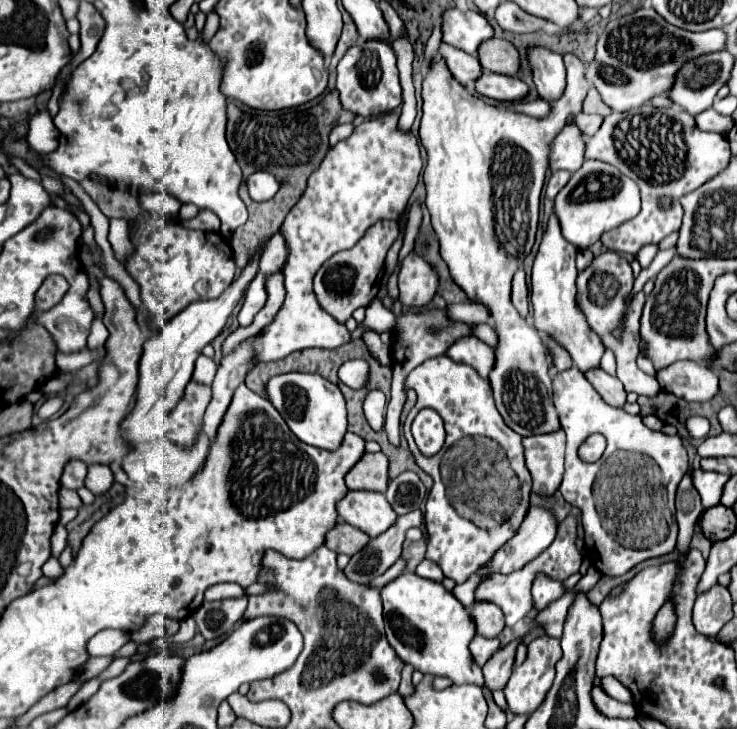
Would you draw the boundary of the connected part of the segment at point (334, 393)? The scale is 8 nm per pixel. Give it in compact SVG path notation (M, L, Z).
M289 372L273 376L273 380L265 384L265 394L301 442L323 450L337 450L341 446L347 432L347 410L345 398L335 384L319 374Z

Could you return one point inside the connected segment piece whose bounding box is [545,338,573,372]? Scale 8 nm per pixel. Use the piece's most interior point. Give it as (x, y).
(561, 359)

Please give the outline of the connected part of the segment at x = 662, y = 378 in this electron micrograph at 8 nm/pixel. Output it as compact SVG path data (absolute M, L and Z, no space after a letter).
M681 360L657 372L657 380L665 392L689 402L707 402L717 394L717 374L705 364Z

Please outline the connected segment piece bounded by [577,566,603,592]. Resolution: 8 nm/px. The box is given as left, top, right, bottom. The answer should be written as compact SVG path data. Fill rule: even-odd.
M591 566L591 568L587 570L587 574L581 578L581 582L577 584L577 590L579 590L579 592L589 592L589 590L599 582L599 578L601 578L601 576L603 576L603 574L601 574L601 572L597 572L597 568L593 568L593 566Z

